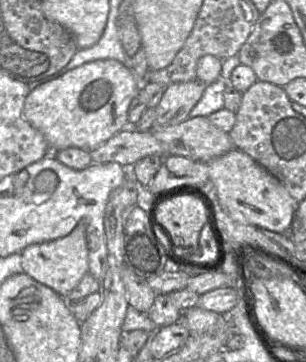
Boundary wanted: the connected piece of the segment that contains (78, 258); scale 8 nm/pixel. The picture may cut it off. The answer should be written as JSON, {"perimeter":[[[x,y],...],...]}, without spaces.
{"perimeter":[[[82,218],[72,232],[65,237],[25,247],[20,252],[23,273],[65,298],[81,278],[89,272],[87,221],[84,223],[85,220]]]}

